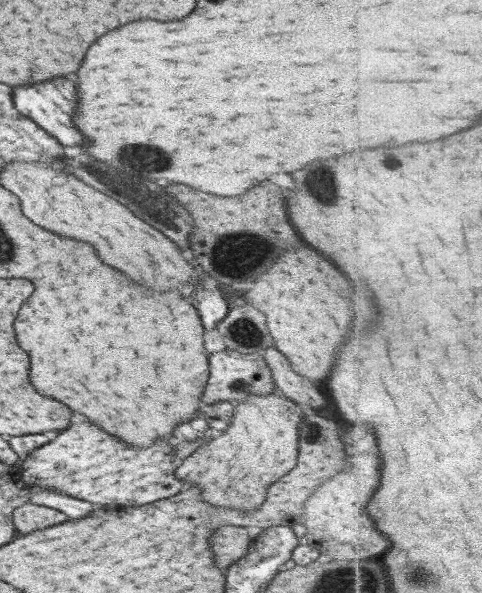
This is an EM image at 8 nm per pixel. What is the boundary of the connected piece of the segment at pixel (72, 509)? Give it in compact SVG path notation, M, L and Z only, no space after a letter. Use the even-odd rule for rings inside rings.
M36 488L36 490L30 491L29 503L52 508L53 510L62 512L69 519L75 518L79 520L81 516L89 516L93 506L89 502L83 502L83 500L77 500L71 498L66 494L60 492L53 492L52 490L44 490L44 488Z

